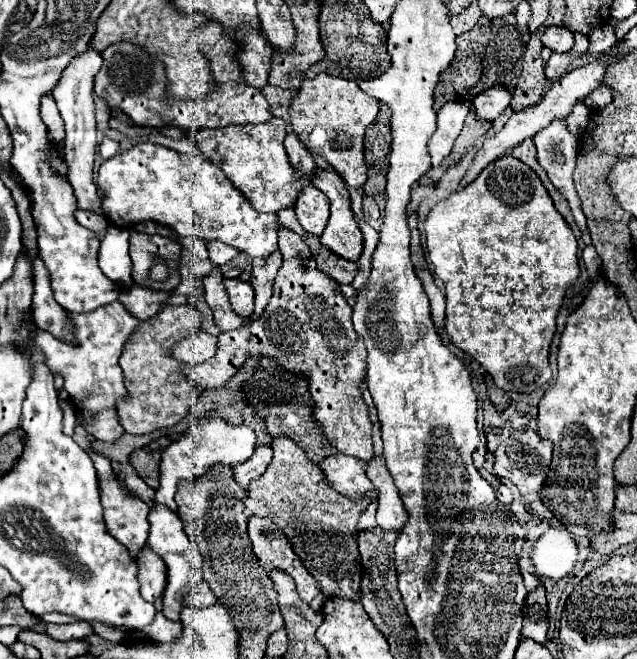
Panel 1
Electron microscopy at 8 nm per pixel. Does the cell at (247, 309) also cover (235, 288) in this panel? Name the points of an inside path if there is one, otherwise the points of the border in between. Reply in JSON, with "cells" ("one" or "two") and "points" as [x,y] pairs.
{"cells":"one","points":[[242,298]]}

